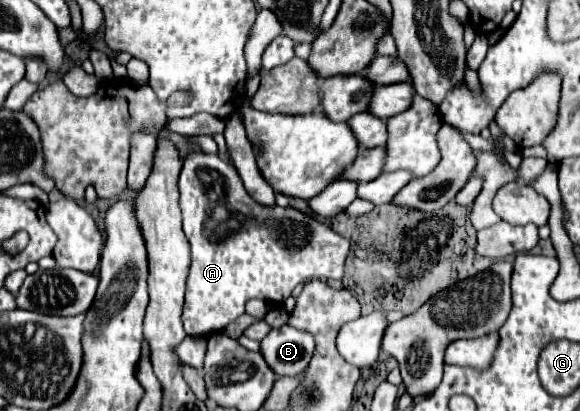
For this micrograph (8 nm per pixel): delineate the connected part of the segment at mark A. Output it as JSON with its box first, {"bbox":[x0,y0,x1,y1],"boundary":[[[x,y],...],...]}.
{"bbox":[179,151,349,337],"boundary":[[[191,151],[179,175],[183,233],[191,245],[183,329],[191,337],[225,329],[245,313],[249,299],[283,303],[307,277],[341,279],[349,241],[327,225],[287,207],[263,207],[243,187],[237,171],[219,155]]]}

